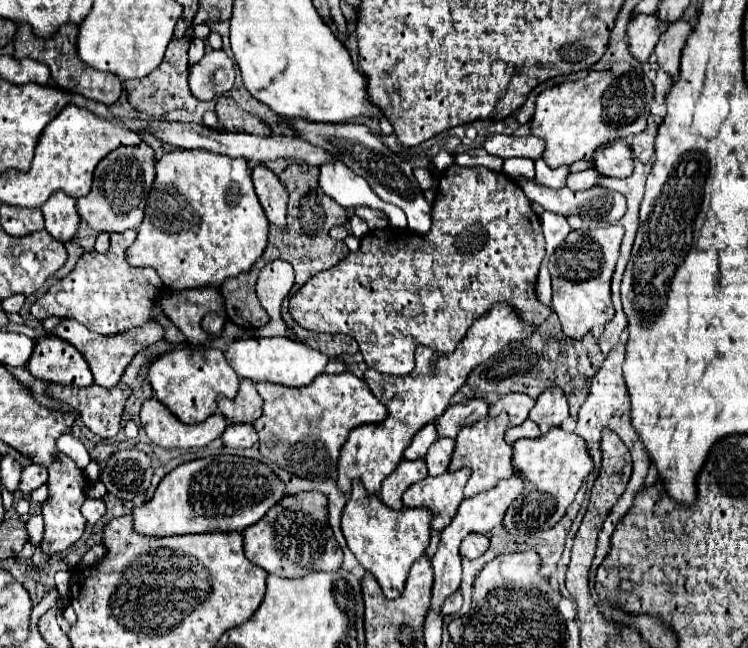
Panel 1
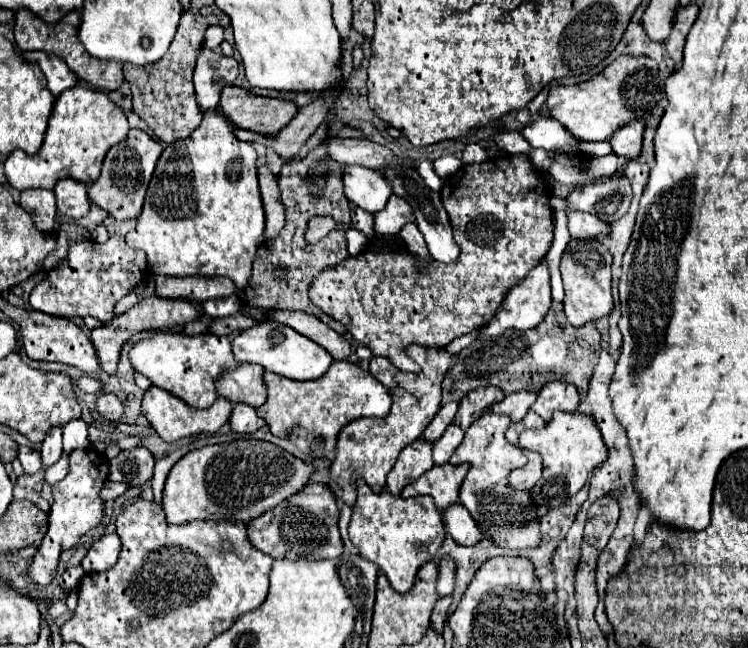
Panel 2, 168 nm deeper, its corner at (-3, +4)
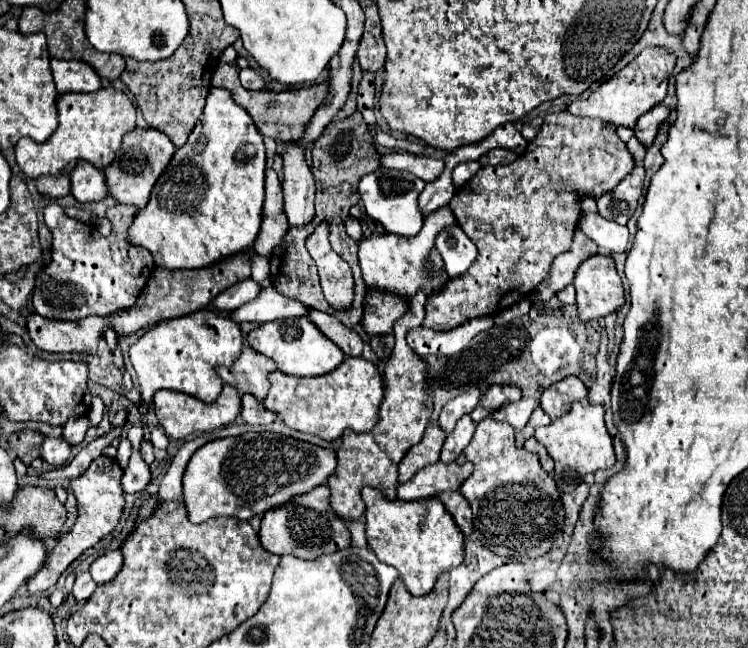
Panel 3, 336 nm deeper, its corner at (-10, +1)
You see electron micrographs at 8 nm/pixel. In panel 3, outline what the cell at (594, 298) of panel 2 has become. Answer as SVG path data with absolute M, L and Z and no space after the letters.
M604 254L586 258L574 278L578 316L582 322L604 318L618 312L624 304L622 280L616 274L614 260Z

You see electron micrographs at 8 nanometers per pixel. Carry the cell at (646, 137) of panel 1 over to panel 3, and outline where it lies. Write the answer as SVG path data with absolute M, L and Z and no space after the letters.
M674 112L668 116L668 120L660 126L660 130L658 130L658 136L656 136L656 140L654 140L654 144L652 146L648 146L648 150L646 150L646 158L644 158L644 168L648 170L648 168L658 168L662 162L664 162L664 158L660 156L660 148L662 148L662 144L666 142L666 136L668 136L668 128L670 128L670 124L674 122Z

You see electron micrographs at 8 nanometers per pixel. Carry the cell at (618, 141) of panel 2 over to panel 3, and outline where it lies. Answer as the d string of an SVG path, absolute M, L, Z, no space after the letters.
M658 104L656 108L652 108L652 112L648 112L648 116L640 116L638 124L634 126L634 136L644 146L650 146L652 140L656 138L660 124L668 118L668 114L670 114L670 108L666 104Z

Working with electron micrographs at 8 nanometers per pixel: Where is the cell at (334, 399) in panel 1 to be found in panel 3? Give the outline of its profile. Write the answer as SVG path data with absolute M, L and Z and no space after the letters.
M346 358L336 370L316 378L294 378L282 372L270 374L272 388L264 406L274 412L288 428L320 436L326 442L334 442L346 428L364 432L370 430L380 418L380 404L384 400L384 384L378 368L368 360Z

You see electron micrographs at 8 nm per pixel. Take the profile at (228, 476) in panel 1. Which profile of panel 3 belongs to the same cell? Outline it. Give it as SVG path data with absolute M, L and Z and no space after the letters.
M274 432L220 438L198 448L186 466L182 478L186 514L192 524L202 524L214 516L250 520L324 484L334 468L336 454L332 450Z

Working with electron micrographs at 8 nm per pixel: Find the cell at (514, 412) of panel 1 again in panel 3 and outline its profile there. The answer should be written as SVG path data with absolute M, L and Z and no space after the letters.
M522 398L518 402L506 404L502 408L502 416L504 416L504 420L508 424L512 424L514 430L522 430L536 406L538 406L538 400L534 400L534 398Z

